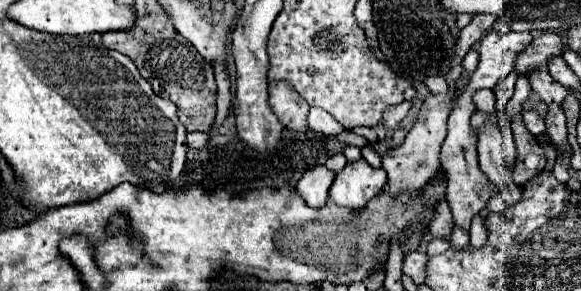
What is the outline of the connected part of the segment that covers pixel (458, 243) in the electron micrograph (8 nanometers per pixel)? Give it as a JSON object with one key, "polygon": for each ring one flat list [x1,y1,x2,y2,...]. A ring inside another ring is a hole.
{"polygon":[[457,224,453,226,453,232,451,232,451,246,453,248,463,248,469,244,469,232,465,232,463,228,459,228]]}

